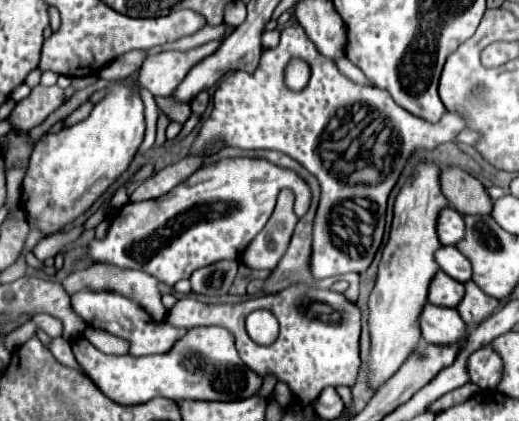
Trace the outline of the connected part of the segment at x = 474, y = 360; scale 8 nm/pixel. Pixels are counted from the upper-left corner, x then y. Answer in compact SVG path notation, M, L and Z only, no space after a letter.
M490 345L474 351L468 361L472 383L480 389L496 389L502 379L502 357L492 351Z

